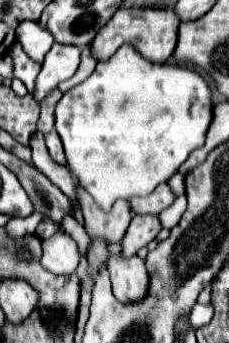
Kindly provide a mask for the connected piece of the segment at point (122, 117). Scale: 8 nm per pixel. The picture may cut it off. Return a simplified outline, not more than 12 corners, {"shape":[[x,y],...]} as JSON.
{"shape":[[133,45],[55,107],[105,211],[205,143],[203,75]]}

